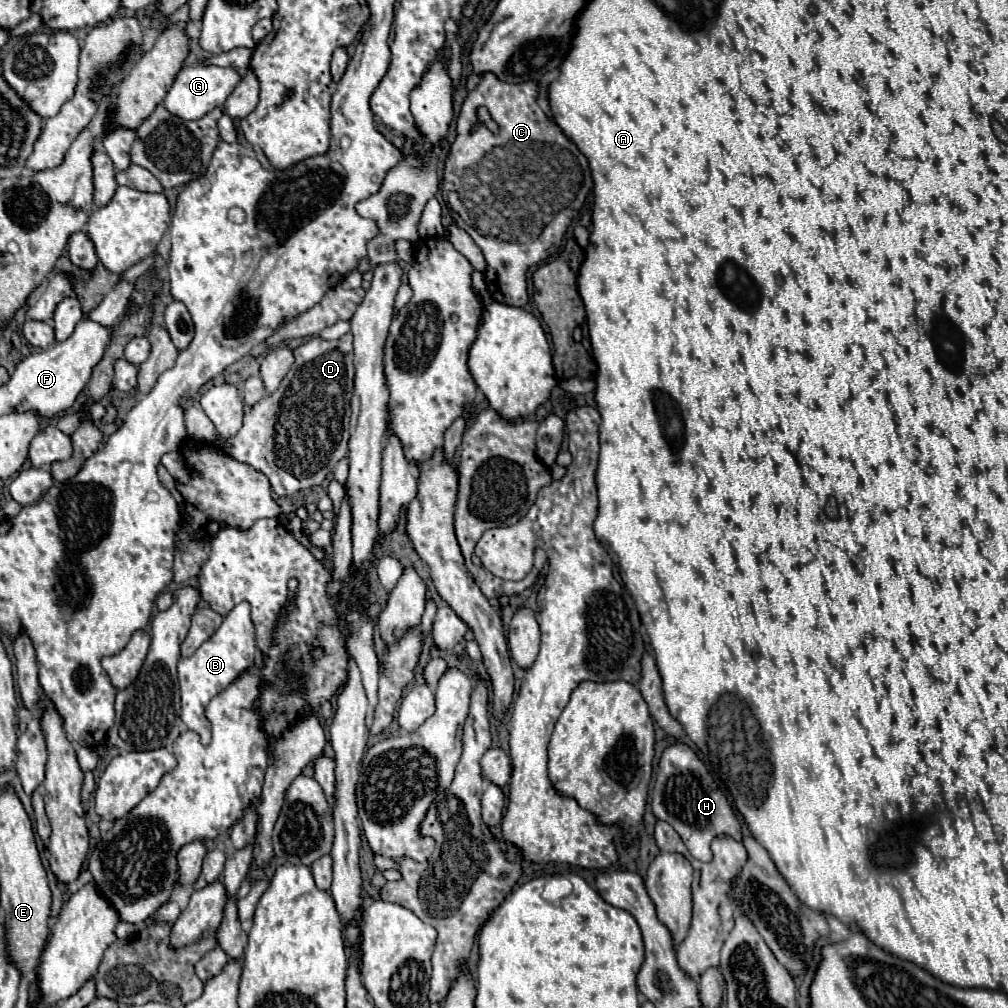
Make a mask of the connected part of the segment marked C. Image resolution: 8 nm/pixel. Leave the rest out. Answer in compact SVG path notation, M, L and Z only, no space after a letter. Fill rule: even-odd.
M484 74L480 84L466 96L464 104L462 104L462 110L460 110L460 116L458 116L458 128L456 128L456 140L452 142L448 154L446 154L446 162L444 162L444 178L442 178L442 196L444 196L444 202L448 204L450 212L456 216L458 220L458 226L464 228L472 238L474 242L480 246L484 258L486 258L486 270L484 270L484 280L486 280L486 286L488 286L488 292L492 294L494 300L502 302L502 304L510 304L510 306L524 306L528 302L528 292L526 292L526 270L542 260L546 260L548 256L552 256L560 244L562 244L562 238L564 238L564 232L566 228L570 226L574 214L582 208L588 192L592 190L592 178L590 178L590 170L588 170L588 160L584 160L584 154L564 136L564 132L554 124L550 122L550 118L540 110L540 106L536 104L536 90L538 86L534 82L522 82L522 84L508 84L508 82L500 82L494 74ZM478 106L486 106L488 112L492 114L492 118L496 120L496 124L500 126L500 134L494 136L488 128L484 126L478 126L476 132L472 132L474 124L476 124L476 108Z

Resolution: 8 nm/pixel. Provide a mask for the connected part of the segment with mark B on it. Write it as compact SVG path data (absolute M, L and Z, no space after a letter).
M240 602L234 606L222 620L220 628L210 640L206 640L192 656L180 658L178 678L180 678L180 696L182 696L182 722L200 734L202 742L210 742L210 724L204 716L206 704L220 694L232 680L236 680L244 670L252 668L258 656L256 646L256 628L250 620L250 606Z

